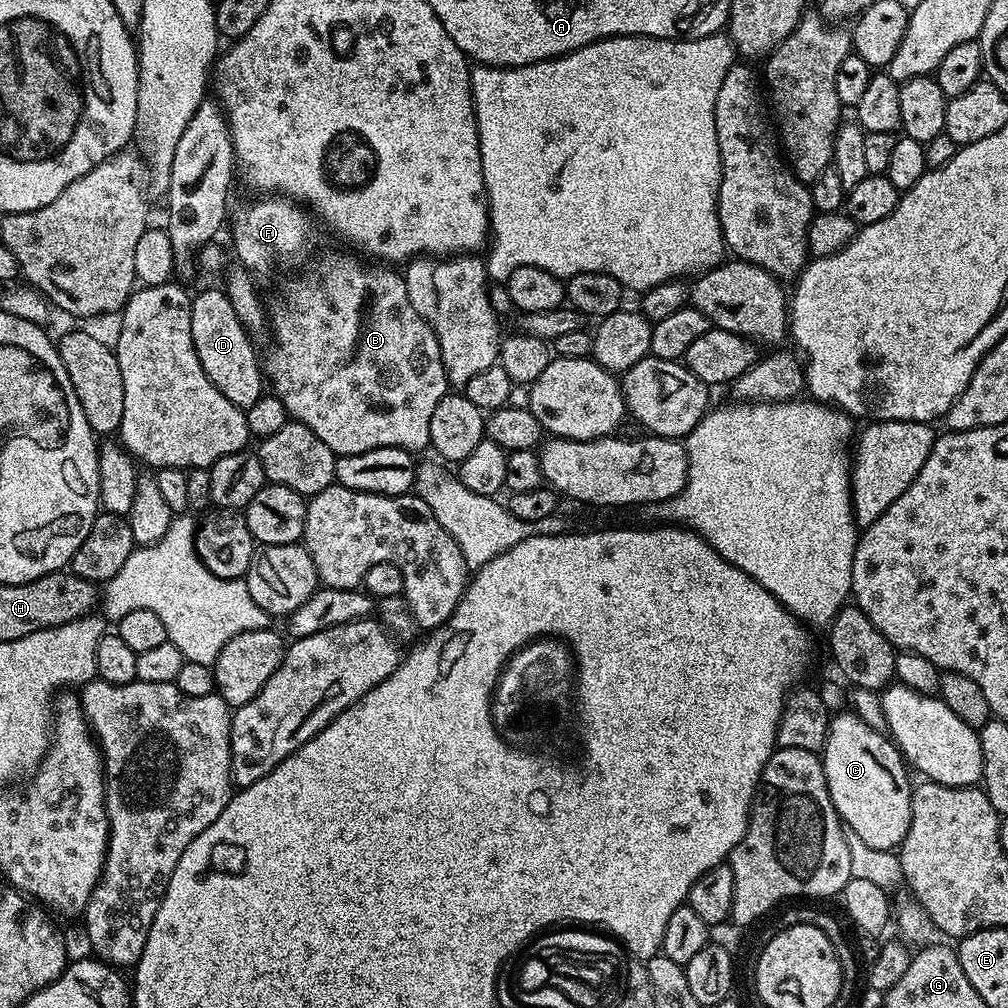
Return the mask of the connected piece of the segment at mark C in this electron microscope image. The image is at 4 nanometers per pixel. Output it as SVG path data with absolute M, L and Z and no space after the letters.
M847 710L829 719L822 759L826 786L845 829L876 852L899 849L910 830L914 784L908 781L909 765L895 743Z

